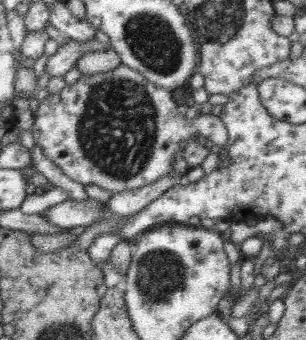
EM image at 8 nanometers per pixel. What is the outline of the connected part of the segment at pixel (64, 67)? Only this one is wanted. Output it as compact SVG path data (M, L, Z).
M66 37L66 43L57 47L57 51L49 56L44 70L50 77L64 76L74 67L76 60L81 55L88 52L105 50L106 48L105 44L95 38L89 42L79 42Z

